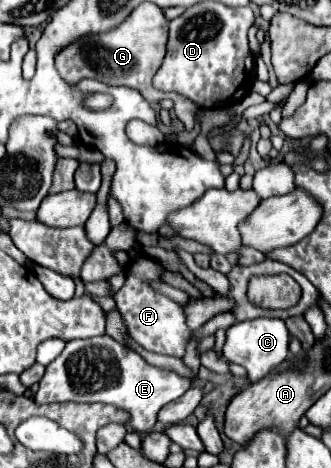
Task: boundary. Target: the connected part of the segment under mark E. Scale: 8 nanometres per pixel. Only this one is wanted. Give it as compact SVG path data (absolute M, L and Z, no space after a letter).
M70 340L62 354L46 366L40 388L34 396L36 404L54 402L102 402L124 408L132 416L130 428L136 432L150 432L156 424L156 414L168 402L178 400L192 380L156 366L150 366L138 352L118 344L116 340Z

